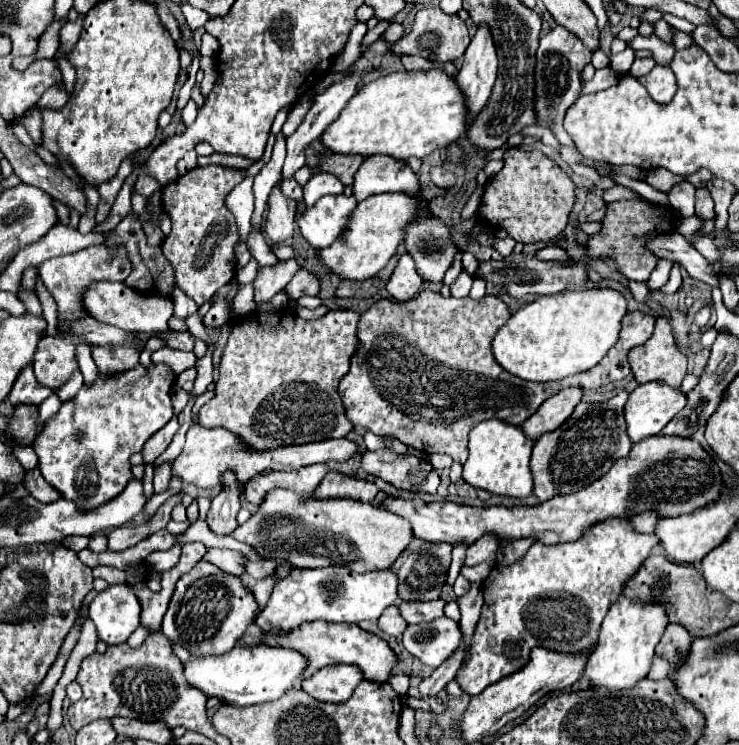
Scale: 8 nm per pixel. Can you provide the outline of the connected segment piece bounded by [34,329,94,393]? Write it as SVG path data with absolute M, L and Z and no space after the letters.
M56 329L56 335L46 335L44 341L40 341L40 353L36 353L34 363L34 375L36 381L52 393L58 393L60 387L76 373L80 371L76 361L76 347L78 343L94 347L86 341L86 337L72 333L72 331L60 331Z

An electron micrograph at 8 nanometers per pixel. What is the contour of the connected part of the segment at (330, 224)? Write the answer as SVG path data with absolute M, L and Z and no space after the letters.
M326 195L298 217L302 237L316 249L330 247L348 227L350 215L356 209L356 199L340 195Z

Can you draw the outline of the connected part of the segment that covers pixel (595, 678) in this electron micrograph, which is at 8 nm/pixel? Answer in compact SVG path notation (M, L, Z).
M620 597L608 611L600 629L598 645L588 657L584 677L588 677L590 687L620 691L620 689L632 689L638 681L646 679L652 667L656 641L660 641L660 633L664 633L666 625L668 625L668 617L662 605L644 607L636 601L628 601Z

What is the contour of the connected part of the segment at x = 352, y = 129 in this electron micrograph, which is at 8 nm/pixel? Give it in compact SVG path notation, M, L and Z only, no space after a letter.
M440 69L396 71L366 83L344 107L344 113L324 131L322 141L342 155L390 155L396 159L426 157L466 133L468 105L454 75Z

